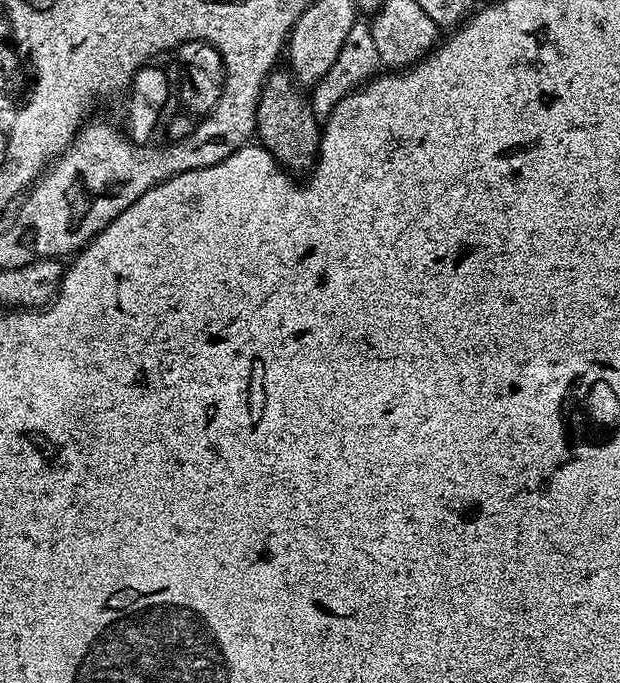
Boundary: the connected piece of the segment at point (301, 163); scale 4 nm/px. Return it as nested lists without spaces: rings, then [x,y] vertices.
[[[273,70],[266,78],[257,102],[255,135],[258,143],[292,174],[311,173],[320,155],[321,125],[312,109],[312,101],[305,89],[288,70]]]

